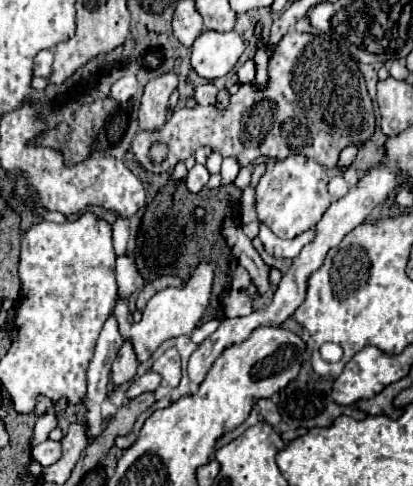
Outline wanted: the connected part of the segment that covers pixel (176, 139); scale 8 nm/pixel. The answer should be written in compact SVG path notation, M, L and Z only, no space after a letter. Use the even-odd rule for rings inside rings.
M289 32L289 34L285 34L285 36L281 38L281 42L275 46L273 56L269 58L269 68L267 68L267 72L269 72L269 82L267 82L265 88L257 88L253 82L251 82L251 84L245 84L245 86L241 84L241 86L239 86L239 92L231 96L231 104L229 104L229 108L227 108L225 112L219 112L215 106L195 106L193 110L191 110L191 108L175 110L175 112L169 116L169 120L161 126L161 130L139 132L139 134L135 136L135 140L133 140L133 154L135 154L135 158L141 162L141 166L143 166L145 170L155 172L155 174L161 174L161 172L165 172L165 170L173 170L173 166L175 166L177 162L185 162L185 160L187 160L189 156L193 156L195 150L201 148L201 146L209 146L213 152L219 152L223 158L229 158L229 156L235 158L235 160L239 162L239 166L249 166L249 164L253 164L255 160L263 160L263 158L265 158L265 160L283 160L283 158L287 158L289 154L301 154L301 156L305 156L305 158L313 158L315 162L319 162L319 164L325 166L327 170L329 170L329 168L335 168L335 166L337 166L337 160L339 160L339 154L341 154L343 148L347 148L347 146L351 146L351 144L361 146L361 144L365 144L367 140L371 140L371 136L373 136L373 132L375 132L373 102L371 102L371 98L369 98L369 94L367 94L363 74L359 72L359 66L357 66L357 64L349 64L349 62L353 62L353 58L351 58L349 54L343 54L329 38L325 38L325 36L313 36L313 34L301 34L301 32ZM153 142L163 142L163 144L167 146L167 158L165 158L163 162L159 162L159 164L155 164L155 162L149 158L149 148L153 146Z

